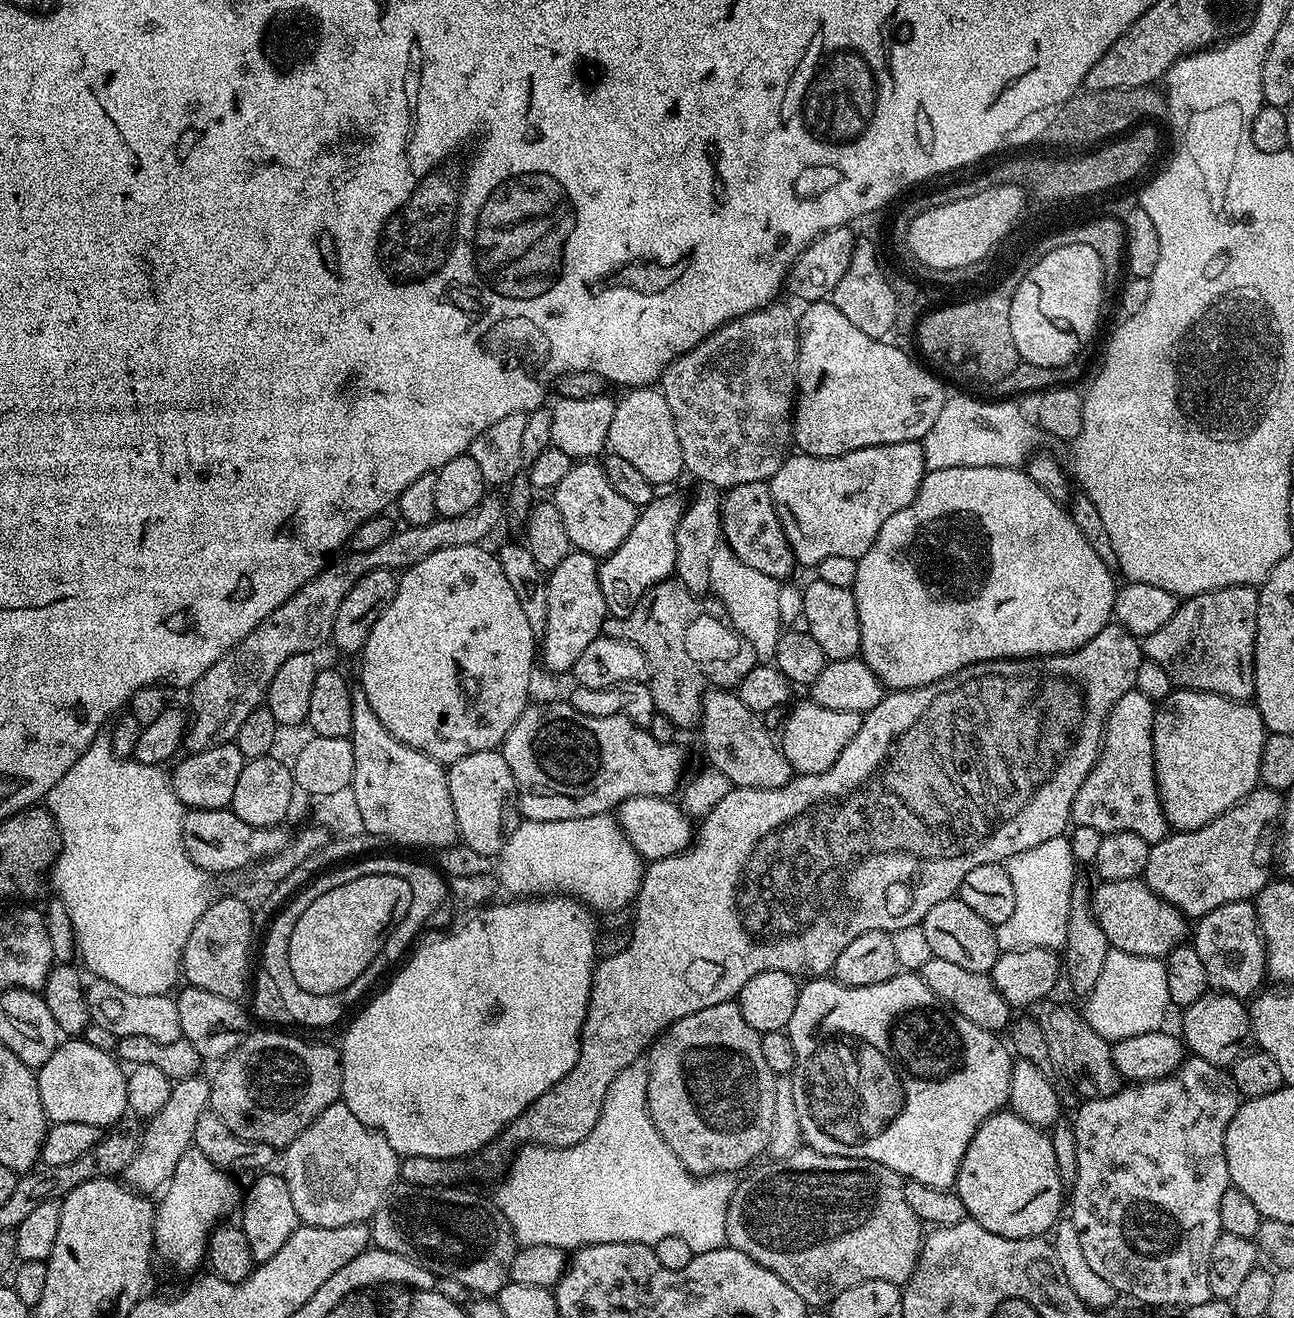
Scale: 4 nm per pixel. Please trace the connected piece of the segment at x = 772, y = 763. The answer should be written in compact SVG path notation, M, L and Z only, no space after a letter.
M713 687L704 694L698 731L704 739L707 763L738 788L780 789L792 781L794 775L790 762L786 762L777 737L768 733L757 713L748 709L735 691Z

